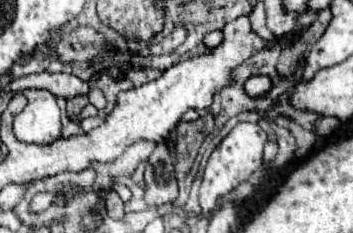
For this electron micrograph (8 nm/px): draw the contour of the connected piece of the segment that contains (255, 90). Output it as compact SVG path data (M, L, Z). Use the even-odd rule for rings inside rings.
M250 77L246 83L244 83L244 89L246 89L246 93L248 95L252 95L252 97L258 97L258 95L262 95L262 93L266 93L268 89L270 89L270 79L268 77Z

